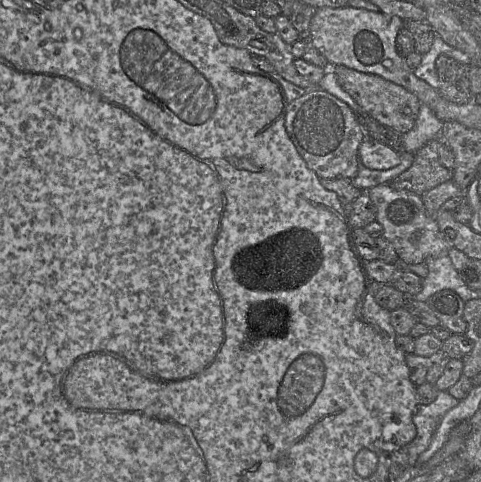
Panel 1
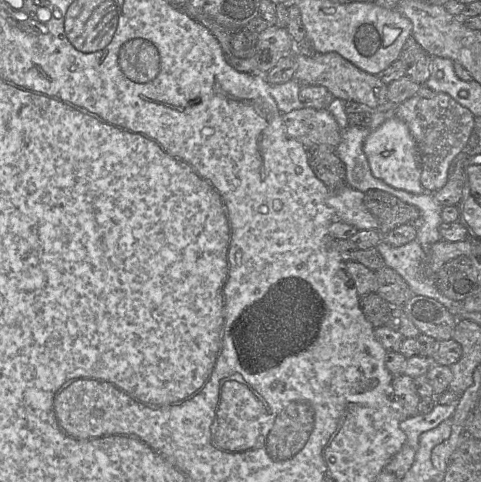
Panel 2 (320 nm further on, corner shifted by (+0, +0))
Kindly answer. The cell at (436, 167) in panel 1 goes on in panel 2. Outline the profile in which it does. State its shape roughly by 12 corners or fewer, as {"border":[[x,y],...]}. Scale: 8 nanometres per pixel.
{"border":[[381,190],[364,205],[384,235],[415,223],[420,210]]}

